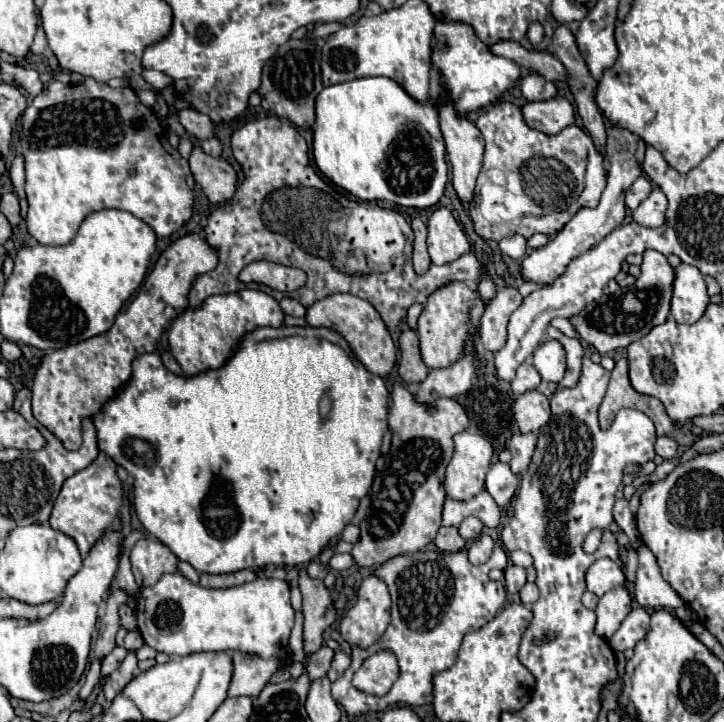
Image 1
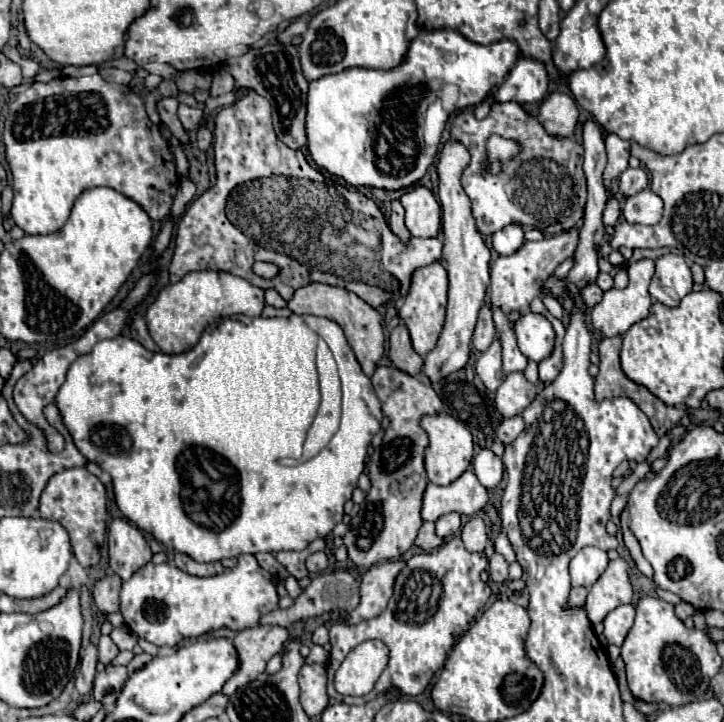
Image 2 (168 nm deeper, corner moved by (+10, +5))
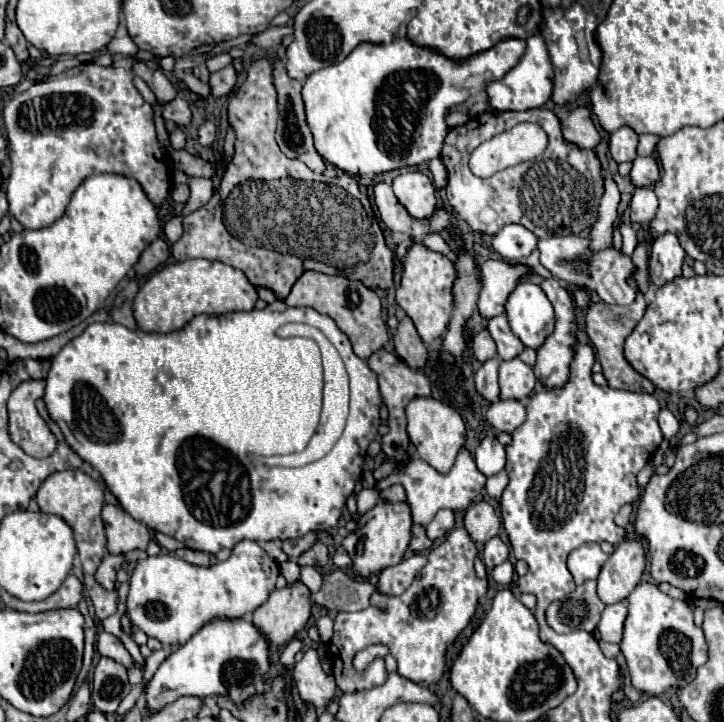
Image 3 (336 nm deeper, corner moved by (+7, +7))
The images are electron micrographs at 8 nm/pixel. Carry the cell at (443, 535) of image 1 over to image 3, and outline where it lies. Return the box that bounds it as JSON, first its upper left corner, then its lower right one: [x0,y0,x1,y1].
[409,524,433,552]

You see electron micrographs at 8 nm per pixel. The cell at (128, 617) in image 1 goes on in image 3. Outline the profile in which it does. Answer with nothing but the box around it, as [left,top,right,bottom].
[95,556,119,590]

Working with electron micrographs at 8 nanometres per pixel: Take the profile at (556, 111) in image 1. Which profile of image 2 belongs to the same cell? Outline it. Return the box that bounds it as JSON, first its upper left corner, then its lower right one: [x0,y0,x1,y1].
[538,92,578,136]

